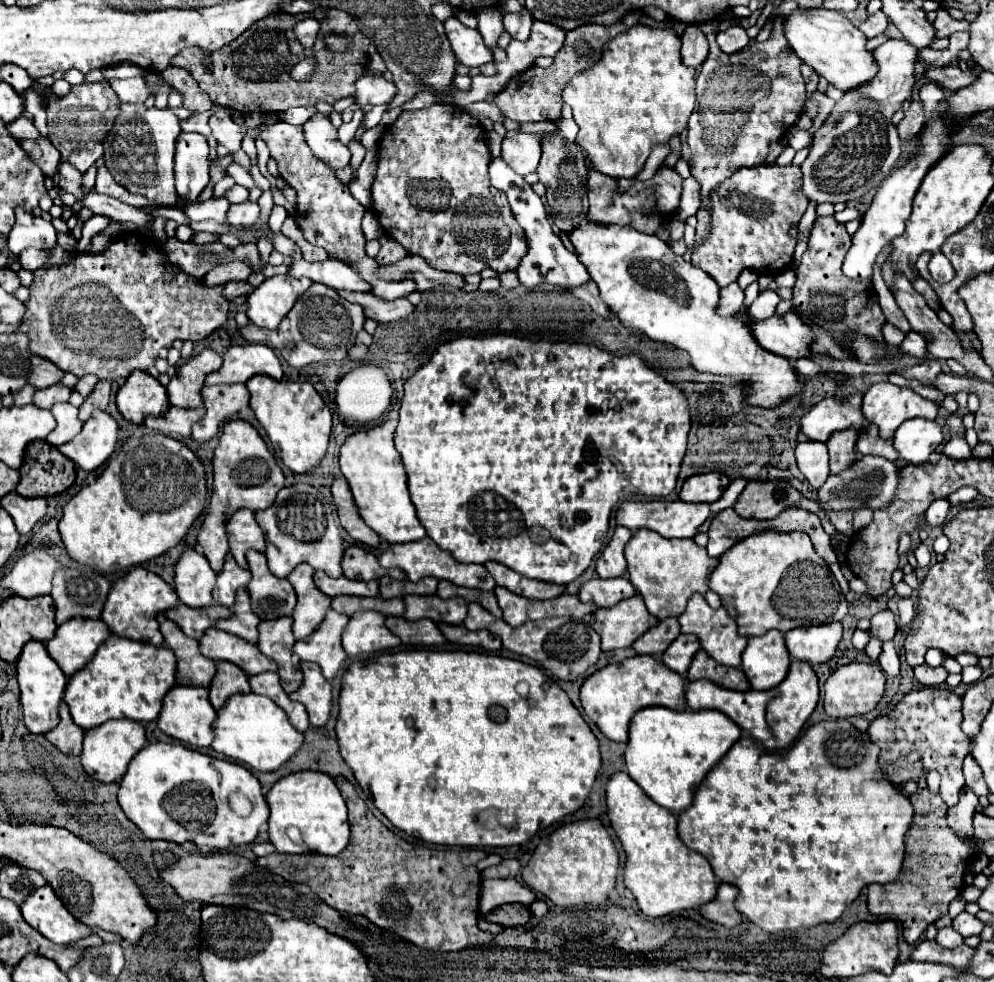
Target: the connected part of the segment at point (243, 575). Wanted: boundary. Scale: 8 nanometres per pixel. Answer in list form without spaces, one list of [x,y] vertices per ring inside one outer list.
[[[228,554],[226,562],[224,562],[224,570],[218,574],[218,582],[214,588],[214,602],[220,606],[232,608],[232,604],[236,600],[236,590],[240,586],[248,586],[250,578],[252,578],[250,572],[240,568],[236,564],[236,560],[232,560],[232,554]]]

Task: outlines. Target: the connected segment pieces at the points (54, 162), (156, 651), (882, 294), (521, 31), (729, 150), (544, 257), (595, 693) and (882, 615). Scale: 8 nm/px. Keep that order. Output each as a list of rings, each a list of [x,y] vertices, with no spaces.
[[[38,136],[36,140],[22,140],[20,146],[28,154],[28,158],[44,172],[44,176],[54,176],[56,166],[60,164],[60,152],[50,144],[48,138]]]
[[[112,634],[96,652],[96,656],[76,672],[66,686],[64,702],[70,708],[74,724],[84,730],[96,728],[112,718],[128,718],[136,722],[152,722],[162,710],[162,698],[176,686],[176,656],[170,648],[154,648],[152,644],[120,638]]]
[[[889,244],[883,248],[876,259],[874,264],[874,290],[876,290],[876,294],[878,294],[878,302],[880,302],[880,308],[882,308],[884,316],[886,316],[886,322],[888,322],[888,324],[892,322],[898,330],[902,330],[904,334],[908,334],[912,328],[910,328],[904,312],[902,312],[900,306],[896,304],[896,300],[894,300],[892,292],[888,290],[888,286],[886,286],[886,282],[884,282],[884,278],[882,278],[882,272],[880,272],[880,266],[889,258],[891,251],[892,246]]]
[[[522,10],[518,14],[504,14],[504,30],[514,40],[520,40],[520,42],[528,40],[530,26],[532,26],[532,16],[528,10]]]
[[[706,34],[710,52],[708,60],[702,64],[702,70],[696,80],[696,108],[688,120],[688,146],[692,150],[690,158],[690,172],[700,184],[700,212],[696,214],[696,240],[694,246],[704,244],[704,238],[708,238],[708,232],[712,230],[712,216],[708,216],[708,200],[712,194],[712,188],[718,188],[732,172],[740,168],[760,166],[766,162],[770,144],[778,142],[800,118],[804,104],[806,104],[806,88],[804,78],[800,74],[802,60],[792,52],[790,44],[776,44],[776,40],[756,42],[752,40],[744,50],[734,54],[724,54],[716,44],[716,34]]]
[[[494,158],[490,162],[490,180],[496,190],[500,190],[508,196],[512,214],[514,214],[516,222],[526,232],[528,252],[526,252],[524,260],[520,260],[520,268],[516,270],[520,284],[524,284],[526,288],[536,288],[540,284],[554,284],[554,286],[570,288],[570,286],[580,286],[580,284],[588,282],[590,276],[588,276],[584,264],[580,264],[576,254],[572,254],[564,246],[560,236],[554,234],[550,220],[548,220],[548,214],[546,214],[546,208],[544,208],[540,196],[534,194],[530,184],[522,176],[516,176],[516,172],[512,172],[512,168],[508,168],[508,164],[504,164],[502,158]]]
[[[634,656],[620,664],[610,664],[588,676],[580,688],[580,702],[586,716],[614,742],[628,742],[628,728],[632,716],[648,706],[664,706],[676,712],[686,710],[684,698],[686,678],[664,666],[654,656]]]
[[[886,608],[882,612],[878,612],[876,616],[872,616],[872,632],[880,638],[880,640],[892,640],[896,630],[898,630],[898,622],[896,622],[896,614],[894,610]]]

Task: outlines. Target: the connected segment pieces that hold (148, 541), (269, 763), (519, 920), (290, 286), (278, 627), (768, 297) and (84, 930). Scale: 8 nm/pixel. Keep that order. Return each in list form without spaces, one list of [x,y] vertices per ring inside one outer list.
[[[146,434],[146,436],[142,436],[142,438],[130,438],[128,442],[122,444],[122,448],[120,448],[118,452],[114,452],[114,454],[110,456],[110,460],[108,460],[104,472],[100,474],[100,478],[98,478],[94,484],[90,484],[90,486],[86,486],[84,490],[80,490],[80,492],[64,506],[64,514],[62,514],[62,520],[60,520],[60,524],[58,524],[60,536],[62,536],[62,542],[64,542],[64,546],[66,546],[68,554],[70,554],[70,558],[76,560],[78,564],[86,564],[86,566],[96,568],[98,572],[104,572],[104,574],[108,574],[108,572],[118,572],[118,570],[124,570],[124,568],[132,568],[132,566],[144,564],[144,562],[148,562],[148,560],[154,560],[154,558],[162,556],[164,552],[168,552],[170,548],[174,548],[174,546],[188,534],[188,530],[192,528],[194,520],[202,514],[204,504],[206,504],[206,494],[208,494],[208,488],[206,488],[204,466],[200,464],[198,456],[196,456],[186,444],[182,444],[182,442],[174,440],[174,438],[168,438],[168,436],[164,436],[164,434]]]
[[[240,694],[232,696],[222,710],[218,710],[218,718],[214,722],[216,740],[212,748],[218,754],[224,754],[252,770],[260,772],[274,772],[278,770],[290,756],[298,752],[304,742],[304,736],[292,728],[288,714],[278,708],[268,696],[260,694]]]
[[[504,904],[496,908],[494,912],[488,912],[484,916],[488,922],[496,922],[504,928],[508,926],[524,926],[530,920],[530,910],[522,904]]]
[[[294,276],[266,278],[248,296],[248,318],[260,328],[278,328],[280,320],[292,310],[296,300],[310,288],[310,284],[312,280]]]
[[[282,616],[276,620],[264,620],[260,622],[258,632],[260,632],[258,648],[268,658],[276,660],[282,688],[286,690],[286,694],[296,692],[300,688],[302,676],[300,676],[300,658],[294,652],[296,638],[292,634],[292,618]]]
[[[766,288],[766,290],[762,290],[762,292],[758,294],[758,298],[756,298],[756,300],[752,302],[752,306],[748,308],[748,312],[750,312],[754,318],[768,318],[768,316],[774,314],[778,302],[780,302],[780,296],[778,296],[774,290]]]
[[[50,886],[28,896],[20,906],[24,920],[54,944],[72,944],[92,934],[90,926],[80,924],[60,902]]]

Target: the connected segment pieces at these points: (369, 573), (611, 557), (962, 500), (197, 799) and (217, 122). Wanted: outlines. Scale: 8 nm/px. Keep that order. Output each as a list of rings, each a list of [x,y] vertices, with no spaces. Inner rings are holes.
[[[350,546],[344,552],[342,560],[344,576],[350,580],[380,580],[382,576],[392,576],[396,580],[406,580],[402,570],[386,570],[378,564],[378,558],[370,552],[364,552],[360,546]]]
[[[618,526],[612,540],[600,554],[596,562],[596,572],[600,578],[616,578],[624,576],[626,572],[626,558],[624,558],[624,546],[632,538],[632,532],[624,526]]]
[[[966,486],[966,488],[960,488],[960,490],[956,490],[956,492],[954,492],[954,494],[948,498],[948,502],[950,502],[952,506],[962,506],[962,504],[968,504],[968,502],[972,502],[976,496],[978,496],[978,492],[976,492],[974,488]]]
[[[148,744],[128,764],[118,790],[118,804],[124,814],[140,824],[150,840],[192,842],[210,850],[228,850],[240,844],[252,844],[258,828],[268,820],[268,804],[257,778],[245,767],[208,758],[182,744]],[[238,791],[251,802],[250,816],[238,816],[226,806],[227,792]]]
[[[222,108],[222,110],[212,112],[208,126],[212,130],[212,136],[218,140],[218,144],[226,146],[228,152],[238,152],[240,142],[242,142],[242,132],[232,122],[232,118],[228,118],[228,110]]]

